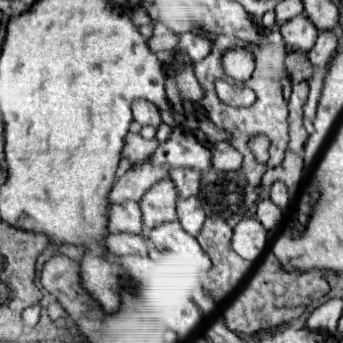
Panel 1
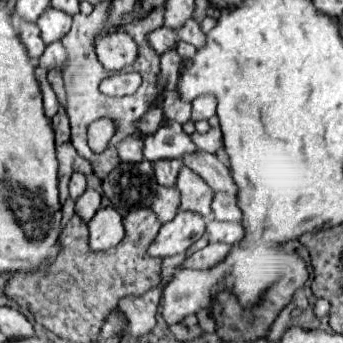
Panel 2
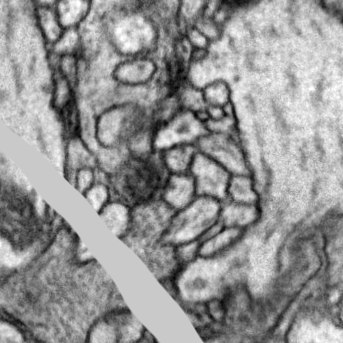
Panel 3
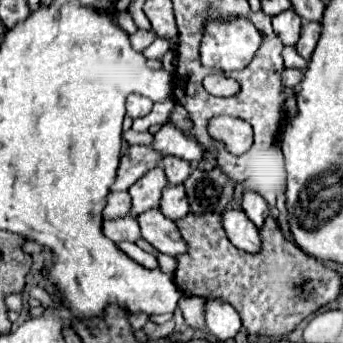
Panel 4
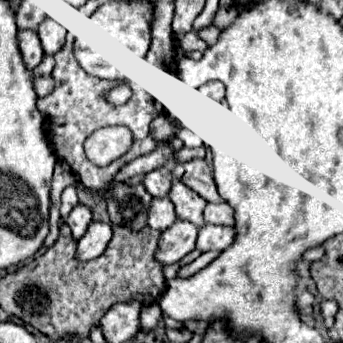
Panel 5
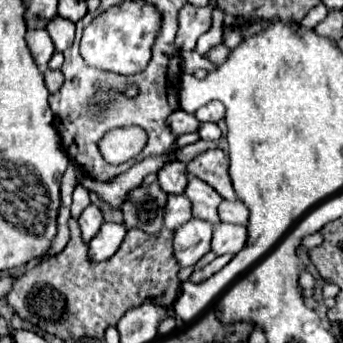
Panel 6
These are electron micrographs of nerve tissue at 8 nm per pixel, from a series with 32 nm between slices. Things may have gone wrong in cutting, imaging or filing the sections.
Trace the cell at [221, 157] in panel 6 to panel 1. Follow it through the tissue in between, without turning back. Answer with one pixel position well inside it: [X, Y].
[132, 184]

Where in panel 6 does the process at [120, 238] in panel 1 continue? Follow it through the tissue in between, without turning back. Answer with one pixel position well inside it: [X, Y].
[228, 239]

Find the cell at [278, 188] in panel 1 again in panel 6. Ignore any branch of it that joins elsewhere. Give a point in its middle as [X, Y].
[81, 201]

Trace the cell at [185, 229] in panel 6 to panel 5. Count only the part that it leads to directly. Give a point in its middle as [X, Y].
[181, 239]

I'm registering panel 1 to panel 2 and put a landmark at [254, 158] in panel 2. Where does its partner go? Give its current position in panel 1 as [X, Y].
[95, 164]

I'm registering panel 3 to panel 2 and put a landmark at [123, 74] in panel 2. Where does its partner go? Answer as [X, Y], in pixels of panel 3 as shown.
[139, 59]

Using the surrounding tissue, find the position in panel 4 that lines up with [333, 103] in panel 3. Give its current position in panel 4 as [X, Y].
[21, 114]

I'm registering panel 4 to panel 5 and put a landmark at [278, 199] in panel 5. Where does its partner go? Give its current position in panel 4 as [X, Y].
[60, 193]

